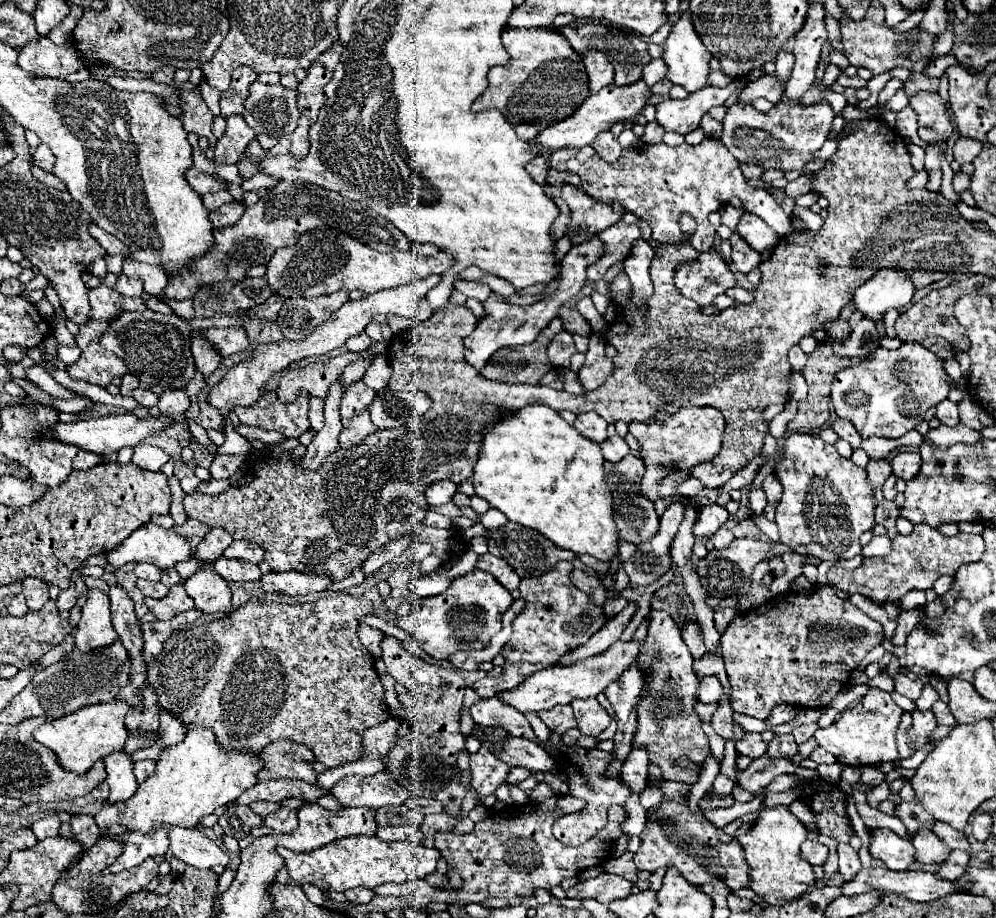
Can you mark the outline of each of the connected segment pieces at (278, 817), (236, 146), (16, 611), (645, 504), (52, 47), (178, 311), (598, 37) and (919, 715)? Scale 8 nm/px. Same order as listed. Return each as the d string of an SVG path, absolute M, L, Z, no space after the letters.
M283 806L279 812L275 812L271 816L265 816L263 824L269 826L277 834L291 834L295 830L295 826L297 826L297 812Z
M241 114L229 116L227 118L227 130L225 130L223 138L217 140L217 146L215 146L217 164L237 164L239 156L247 150L249 142L255 136L257 134L253 132L253 128L247 126L247 122L243 120Z
M17 594L17 596L9 602L7 610L9 610L11 616L25 616L27 610L29 610L27 604L25 604L25 596L23 596L23 594Z
M629 496L623 500L615 498L613 520L617 524L617 538L633 544L649 540L649 536L655 536L659 530L659 518L653 502L643 496Z
M41 38L19 50L19 66L35 76L65 76L65 72L83 68L85 60L73 44L57 46L49 38Z
M165 300L171 308L173 308L173 312L175 312L175 316L179 316L179 318L193 318L195 316L195 312L193 312L193 302L191 300L181 300L181 302L169 302L169 300Z
M579 24L579 28L569 28L565 26L561 30L567 40L571 40L571 46L577 50L577 52L583 52L585 48L597 48L601 52L605 52L615 68L615 78L613 82L617 86L627 86L635 80L641 78L641 70L645 64L651 62L651 56L647 52L647 42L643 42L641 38L637 36L629 36L629 34L623 34L623 30L617 30L617 28L609 28L609 26L603 26L603 24Z
M913 710L911 714L913 724L907 730L907 740L913 750L921 750L931 740L931 732L937 728L937 720L931 710Z

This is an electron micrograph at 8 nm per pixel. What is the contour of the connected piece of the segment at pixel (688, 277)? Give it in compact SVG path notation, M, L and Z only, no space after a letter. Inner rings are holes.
M713 248L701 252L697 260L681 262L675 270L675 286L699 306L709 306L717 294L723 294L735 282L727 262Z

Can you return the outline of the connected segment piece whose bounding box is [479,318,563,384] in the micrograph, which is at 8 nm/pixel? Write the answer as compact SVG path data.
M555 318L545 330L541 330L533 344L519 348L499 348L495 356L487 360L483 370L479 370L481 376L509 384L539 384L539 380L553 370L545 352L551 338L559 332L563 332L563 322L561 318Z

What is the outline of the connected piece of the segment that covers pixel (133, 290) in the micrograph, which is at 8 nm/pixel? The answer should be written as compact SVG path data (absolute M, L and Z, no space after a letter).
M119 276L115 290L121 292L123 296L141 296L143 294L143 282L135 280L135 278L127 278L127 276Z

